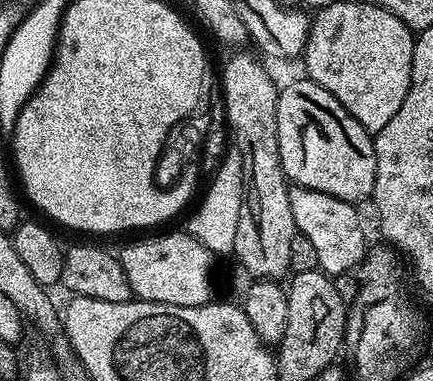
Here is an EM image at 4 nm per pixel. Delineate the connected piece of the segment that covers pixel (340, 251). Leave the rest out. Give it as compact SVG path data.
M294 186L290 189L290 205L295 229L311 240L316 250L318 268L327 276L333 278L345 272L354 272L357 264L367 259L366 232L362 229L362 220L358 217L357 210L354 209L357 207L351 201L338 200L335 196L311 188Z

